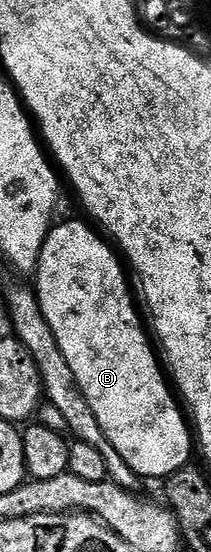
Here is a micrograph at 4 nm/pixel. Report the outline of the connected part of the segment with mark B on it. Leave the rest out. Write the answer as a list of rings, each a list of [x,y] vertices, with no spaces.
[[[83,222],[52,225],[43,241],[43,251],[37,267],[39,307],[49,328],[53,328],[53,336],[57,336],[57,344],[61,344],[61,353],[65,355],[73,376],[77,376],[77,384],[85,400],[89,400],[89,408],[93,408],[93,416],[97,416],[97,424],[101,424],[101,432],[105,432],[109,444],[113,444],[113,448],[121,452],[121,460],[125,460],[125,464],[129,464],[129,468],[133,468],[140,479],[166,480],[170,474],[192,461],[193,434],[185,414],[183,419],[183,414],[179,411],[180,403],[165,377],[164,367],[161,362],[159,367],[159,362],[155,359],[156,347],[149,334],[147,339],[147,334],[139,323],[139,314],[135,311],[135,302],[131,299],[131,290],[123,275],[124,263],[120,255],[112,250]]]

